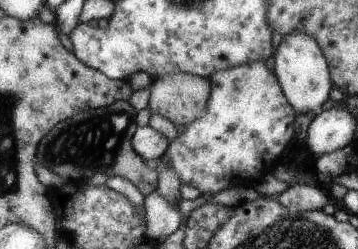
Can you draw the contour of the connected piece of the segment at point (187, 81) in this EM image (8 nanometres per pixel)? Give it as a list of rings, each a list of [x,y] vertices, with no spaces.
[[[174,73],[154,78],[149,89],[147,108],[181,129],[203,113],[210,85],[205,78]]]

